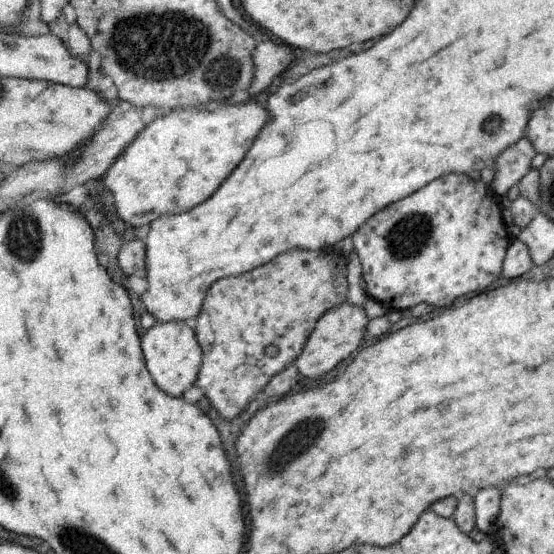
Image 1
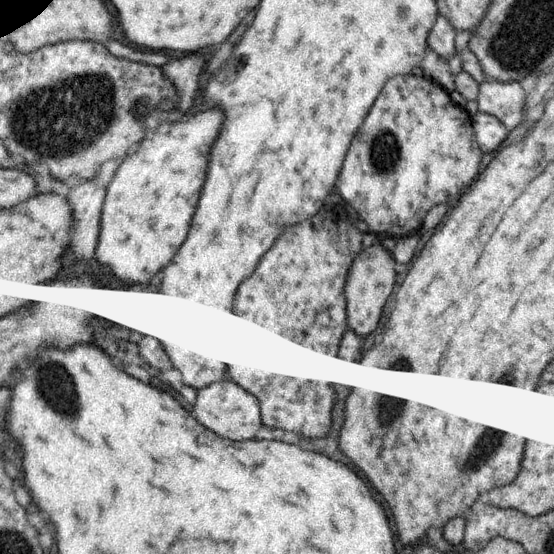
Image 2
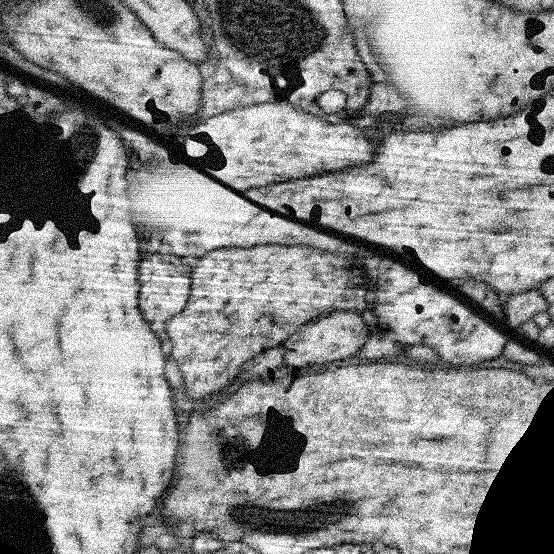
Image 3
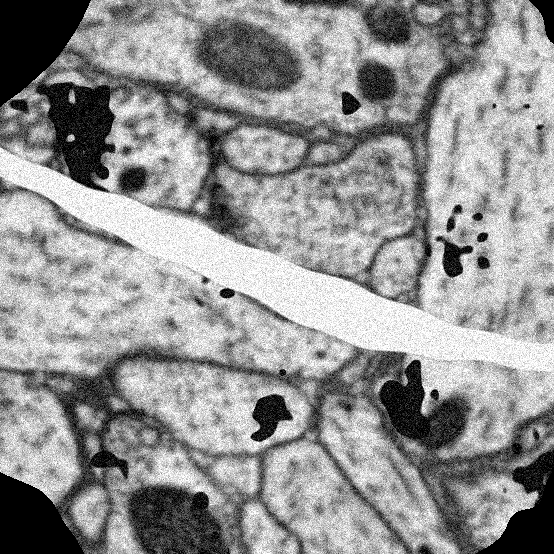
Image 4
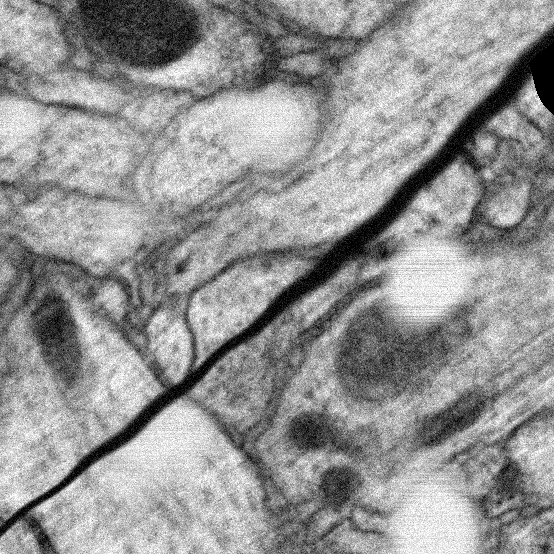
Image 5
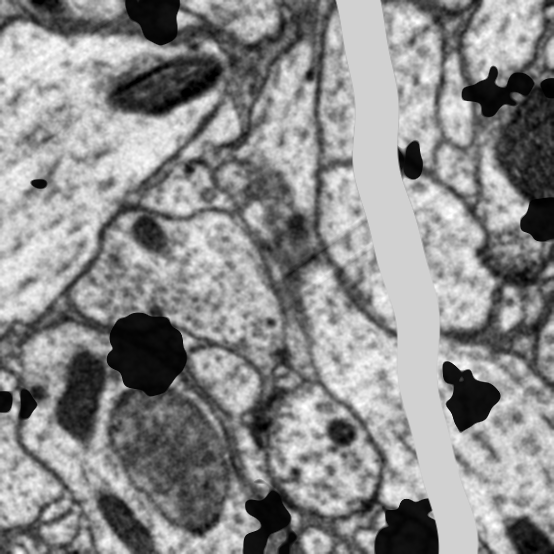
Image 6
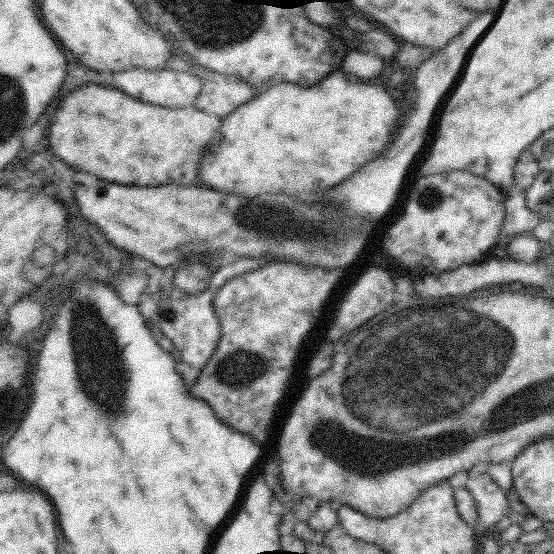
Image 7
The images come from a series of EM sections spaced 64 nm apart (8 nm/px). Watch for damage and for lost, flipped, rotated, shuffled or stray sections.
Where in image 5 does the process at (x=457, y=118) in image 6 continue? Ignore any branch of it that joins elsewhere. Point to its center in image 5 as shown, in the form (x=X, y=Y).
(x=70, y=87)

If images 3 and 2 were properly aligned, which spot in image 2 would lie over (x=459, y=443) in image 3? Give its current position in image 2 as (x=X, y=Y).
(x=532, y=227)

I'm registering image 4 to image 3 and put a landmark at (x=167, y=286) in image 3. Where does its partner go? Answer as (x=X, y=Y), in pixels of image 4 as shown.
(x=399, y=263)

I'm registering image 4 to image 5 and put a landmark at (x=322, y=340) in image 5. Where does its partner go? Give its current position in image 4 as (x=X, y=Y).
(x=294, y=114)

